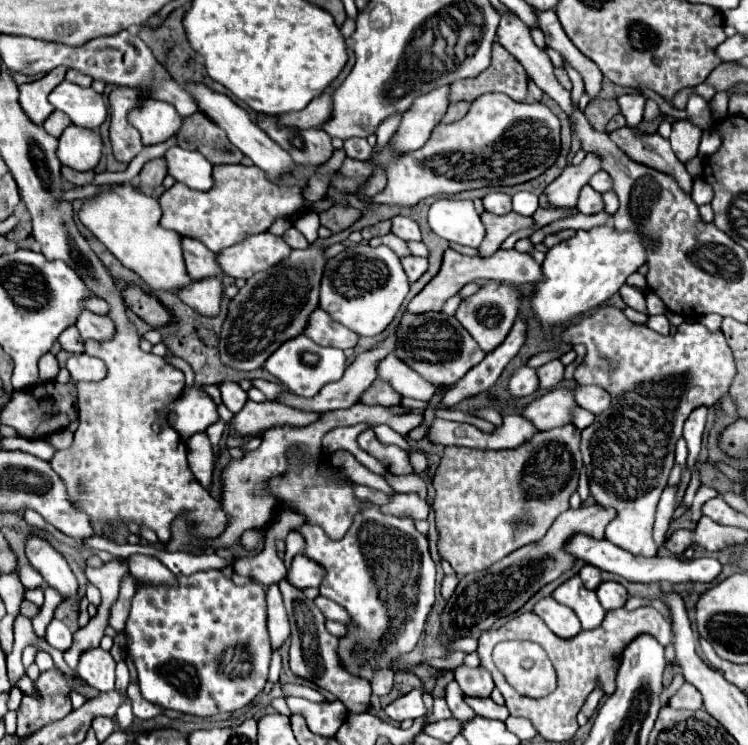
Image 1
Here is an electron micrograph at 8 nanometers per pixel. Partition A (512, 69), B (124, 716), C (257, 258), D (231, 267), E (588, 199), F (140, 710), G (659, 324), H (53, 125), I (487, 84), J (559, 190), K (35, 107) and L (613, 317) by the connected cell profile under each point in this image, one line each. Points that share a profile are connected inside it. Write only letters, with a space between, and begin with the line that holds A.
A I
B
C D
E
F
G
H
J
K
L

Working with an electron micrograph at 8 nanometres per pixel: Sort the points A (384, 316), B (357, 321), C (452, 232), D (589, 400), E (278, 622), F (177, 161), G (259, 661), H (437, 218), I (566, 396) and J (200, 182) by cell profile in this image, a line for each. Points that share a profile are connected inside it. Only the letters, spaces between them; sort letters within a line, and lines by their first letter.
A B
C H
D
E
F J
G
I

